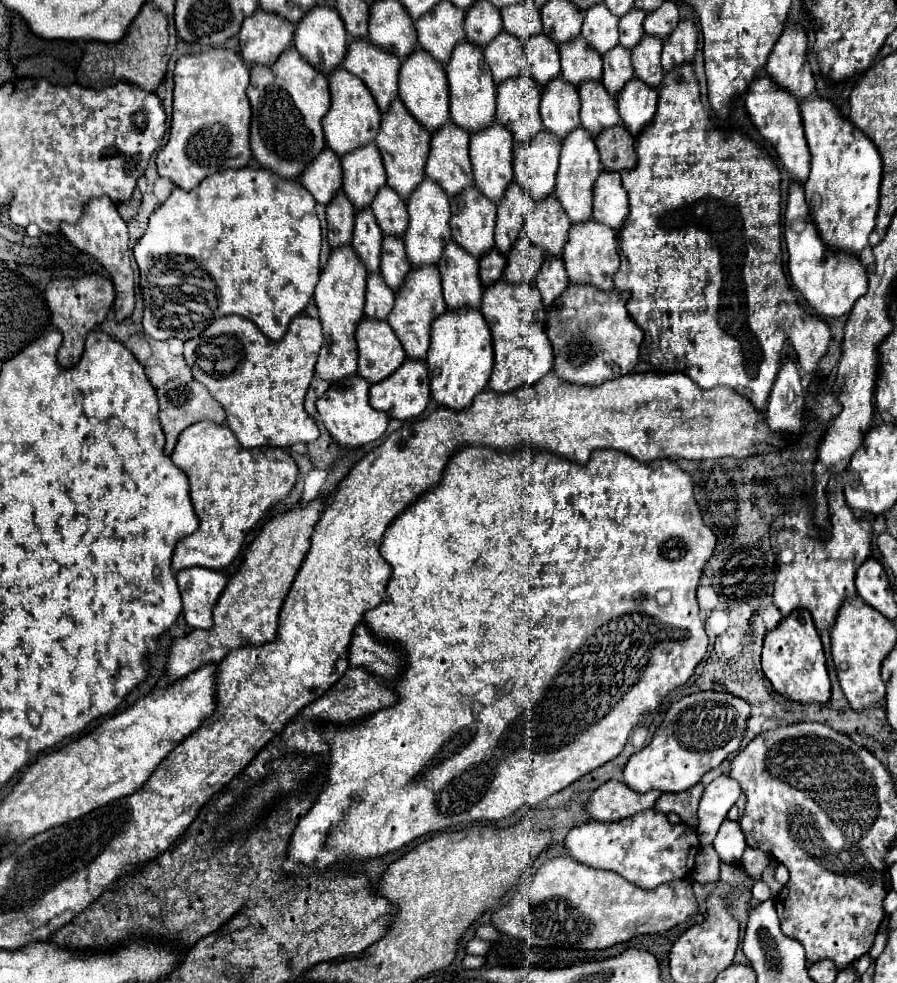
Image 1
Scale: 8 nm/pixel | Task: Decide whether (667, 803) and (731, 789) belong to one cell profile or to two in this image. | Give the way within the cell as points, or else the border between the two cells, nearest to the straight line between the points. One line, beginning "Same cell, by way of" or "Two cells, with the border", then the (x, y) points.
Two cells, with the border (696, 828), (698, 826), (698, 807), (701, 798), (703, 797), (705, 787)

